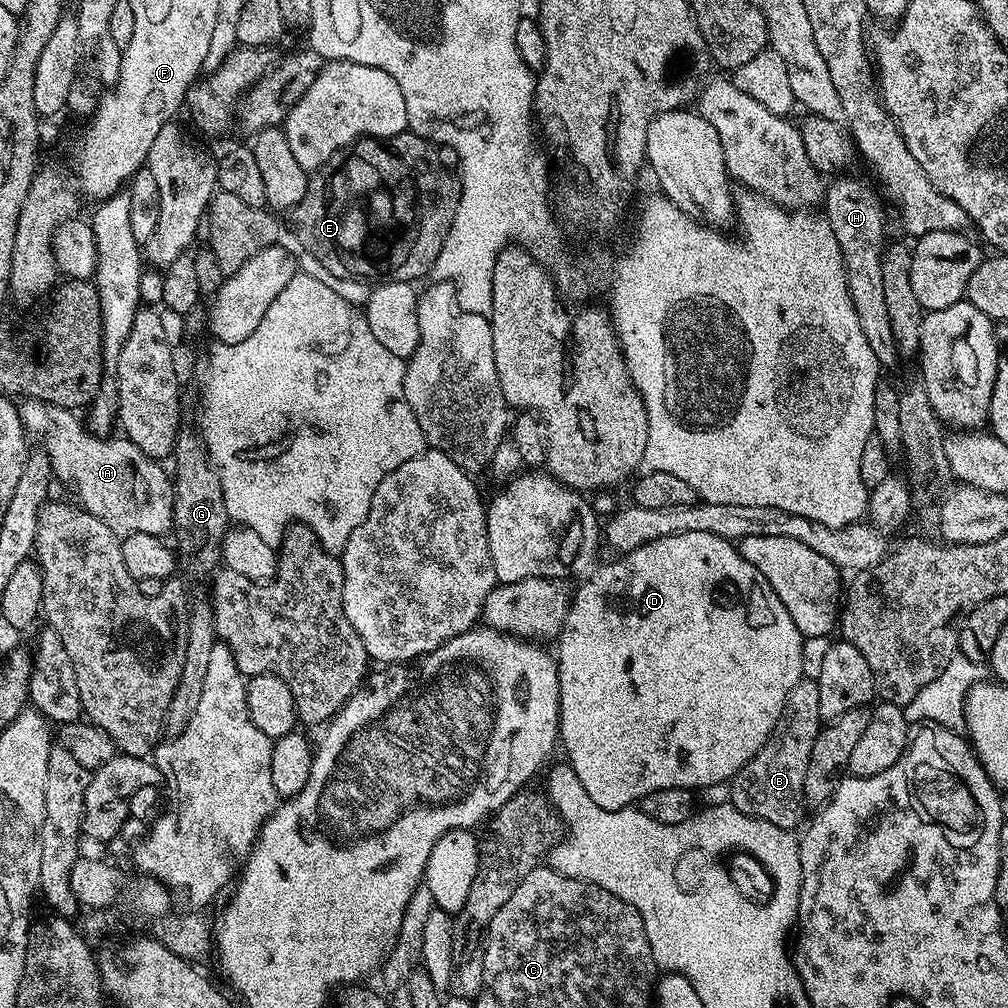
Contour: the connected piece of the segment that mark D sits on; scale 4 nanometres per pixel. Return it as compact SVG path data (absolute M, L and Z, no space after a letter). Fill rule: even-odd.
M674 534L670 538L658 538L638 546L638 550L612 558L609 564L597 563L592 571L579 581L572 592L572 605L562 626L558 643L554 648L560 670L560 735L559 743L572 765L582 790L598 802L598 806L613 812L619 808L631 808L646 794L654 790L666 790L673 786L710 788L713 784L727 785L731 777L758 754L774 730L786 698L794 686L804 679L805 638L799 632L790 613L778 598L773 586L762 576L757 566L751 565L731 540L723 540L714 534Z

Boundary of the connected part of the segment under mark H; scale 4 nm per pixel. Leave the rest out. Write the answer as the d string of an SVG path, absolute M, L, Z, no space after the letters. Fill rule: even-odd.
M840 174L827 185L822 201L822 214L838 238L838 250L842 250L846 282L850 290L850 302L858 314L858 322L874 356L885 368L892 368L898 361L894 330L890 330L890 313L886 310L886 297L882 291L882 254L886 247L884 240L884 206L876 197L877 189L859 180L856 176Z

